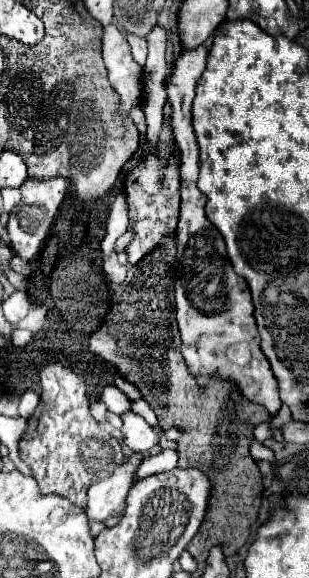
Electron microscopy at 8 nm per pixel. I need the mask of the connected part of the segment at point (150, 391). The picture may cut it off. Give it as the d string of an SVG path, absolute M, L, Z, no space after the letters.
M175 236L167 238L165 246L155 250L153 254L145 256L137 266L133 266L121 284L121 288L113 290L113 302L109 318L101 324L101 328L89 338L89 352L103 358L105 362L113 364L119 374L139 388L143 400L155 410L161 428L179 428L185 434L185 440L177 440L177 454L179 454L179 468L199 468L211 482L211 496L205 514L205 522L201 530L195 534L193 542L185 548L197 562L205 562L209 550L213 546L221 546L225 556L233 556L249 538L249 526L257 520L257 510L261 506L261 472L255 460L249 454L249 444L253 440L253 430L259 422L269 418L269 412L263 406L251 404L249 400L241 398L239 390L225 380L211 380L211 384L201 390L197 380L189 374L185 360L179 352L179 330L173 318L173 282L175 282Z

